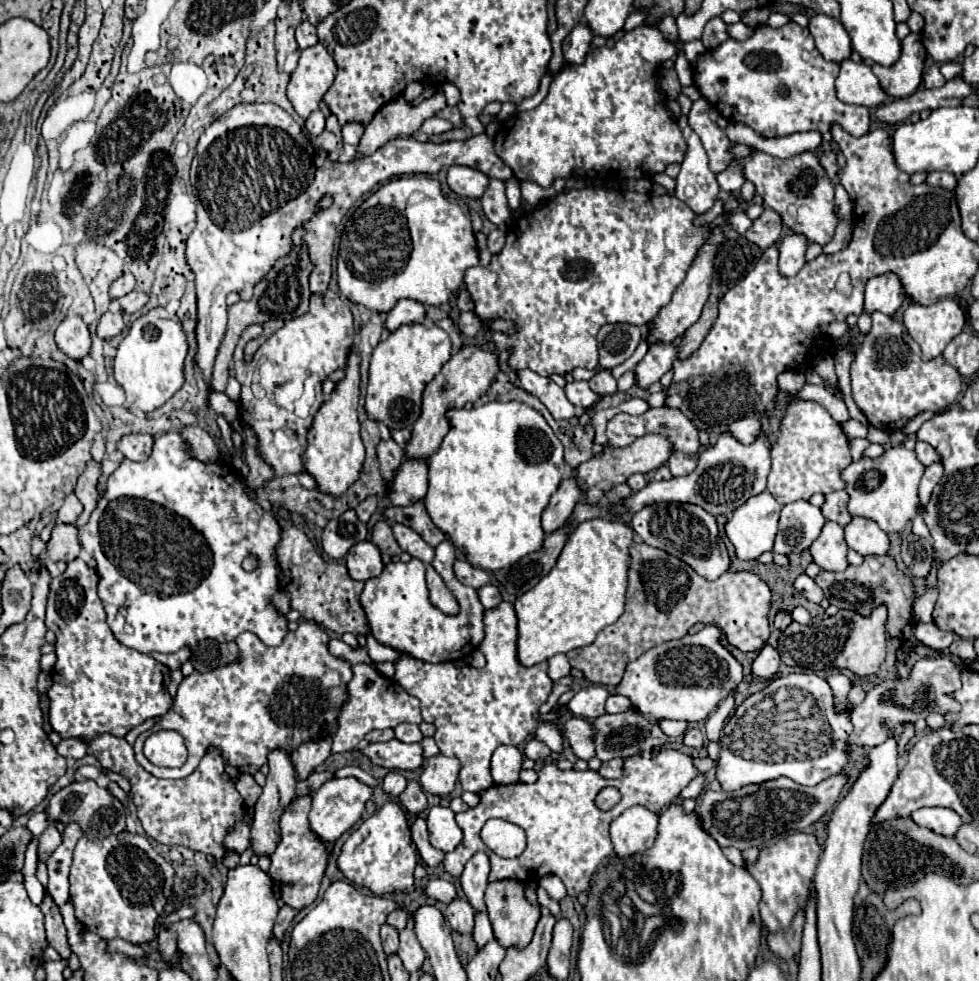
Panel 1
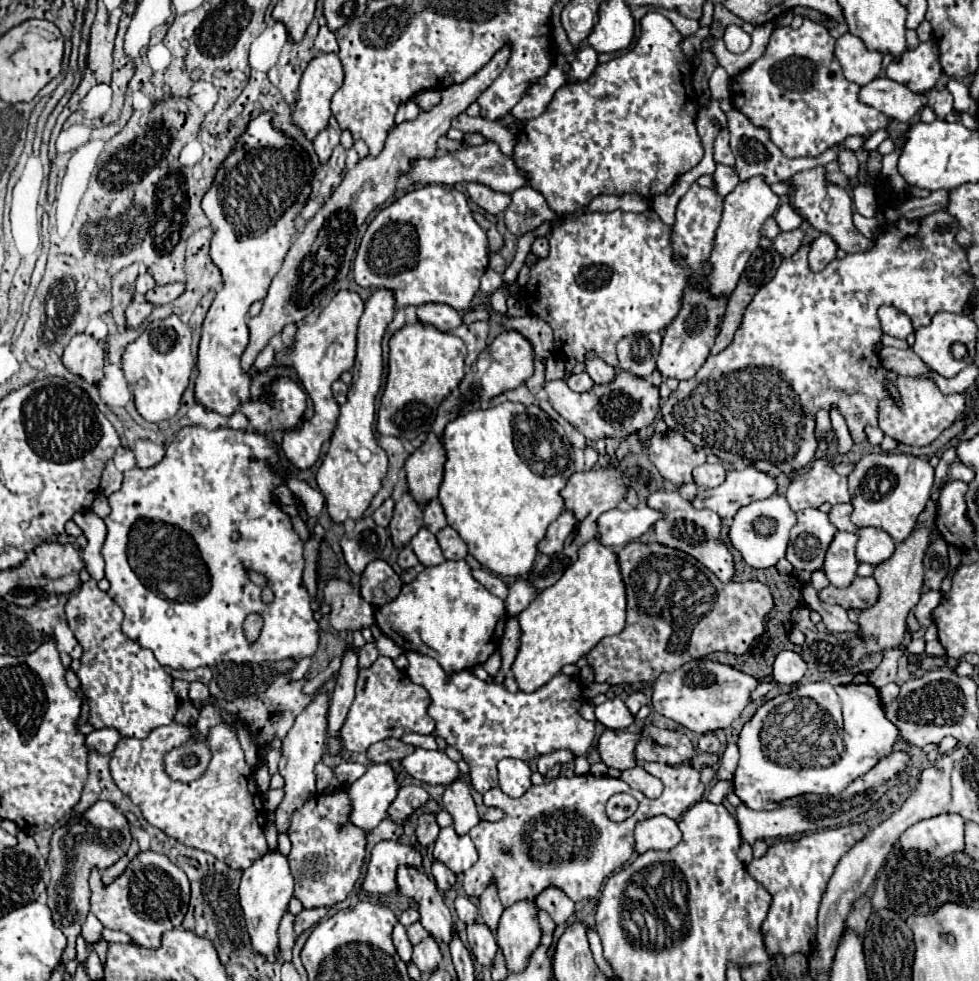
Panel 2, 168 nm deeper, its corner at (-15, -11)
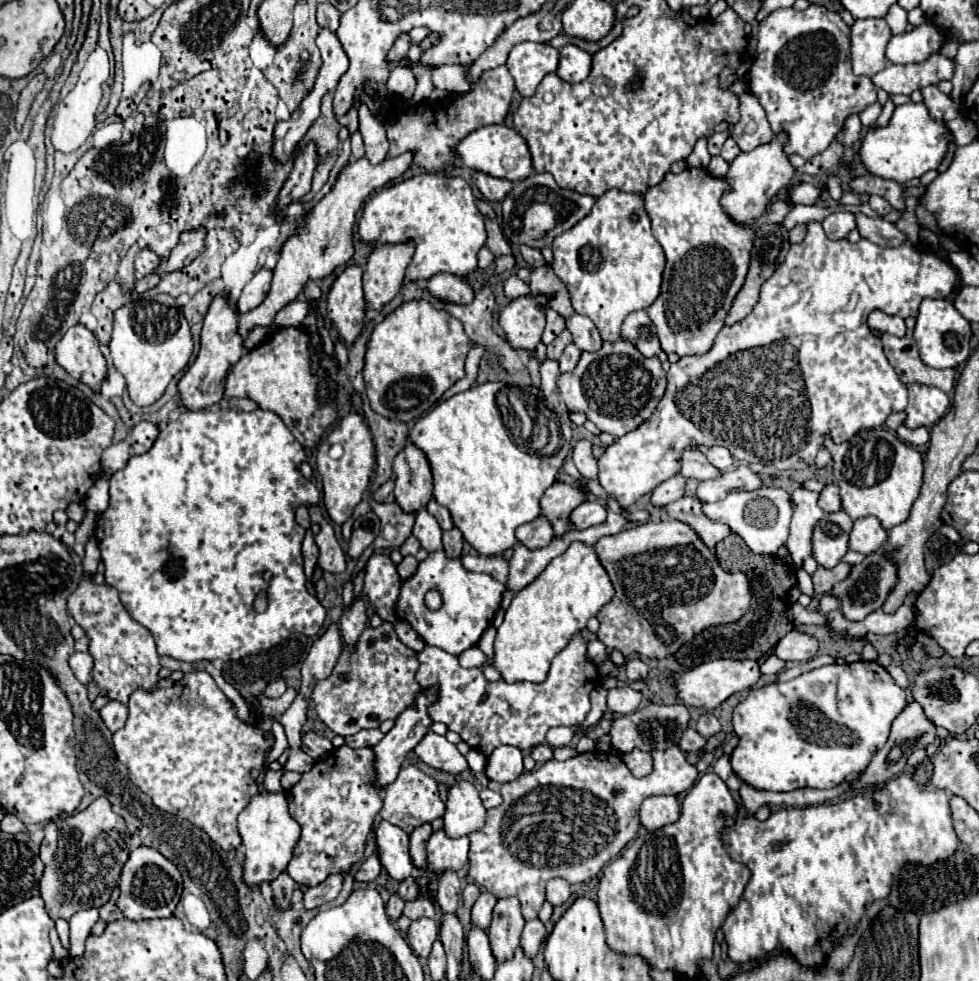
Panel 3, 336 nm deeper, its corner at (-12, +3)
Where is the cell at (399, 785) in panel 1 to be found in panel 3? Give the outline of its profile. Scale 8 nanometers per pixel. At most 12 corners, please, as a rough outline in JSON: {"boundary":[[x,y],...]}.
{"boundary":[[402,767],[380,817],[406,833],[444,815],[432,777]]}

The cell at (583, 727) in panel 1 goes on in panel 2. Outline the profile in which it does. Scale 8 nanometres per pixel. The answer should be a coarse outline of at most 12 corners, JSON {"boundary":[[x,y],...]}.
{"boundary":[[603,731],[599,755],[619,771],[635,767],[635,731]]}

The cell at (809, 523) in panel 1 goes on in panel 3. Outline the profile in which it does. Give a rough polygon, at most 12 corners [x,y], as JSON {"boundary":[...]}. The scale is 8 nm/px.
{"boundary":[[798,487],[786,547],[794,567],[812,555],[812,531],[824,517],[818,493]]}

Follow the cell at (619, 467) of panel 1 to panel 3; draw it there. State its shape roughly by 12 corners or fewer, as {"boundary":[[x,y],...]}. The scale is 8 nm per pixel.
{"boundary":[[556,481],[540,507],[556,537],[574,529],[570,513],[586,501],[586,485]]}

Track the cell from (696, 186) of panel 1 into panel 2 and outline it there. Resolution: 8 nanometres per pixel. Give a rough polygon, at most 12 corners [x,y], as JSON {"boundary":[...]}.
{"boundary":[[717,165],[715,191],[725,197],[739,183],[735,167]]}

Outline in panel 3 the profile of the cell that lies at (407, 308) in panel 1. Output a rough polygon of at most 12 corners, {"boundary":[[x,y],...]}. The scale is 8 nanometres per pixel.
{"boundary":[[432,277],[432,297],[468,305],[474,297],[460,277]]}

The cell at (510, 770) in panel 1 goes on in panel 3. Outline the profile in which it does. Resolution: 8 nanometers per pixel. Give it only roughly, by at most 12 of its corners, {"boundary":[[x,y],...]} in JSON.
{"boundary":[[500,745],[492,751],[484,773],[508,783],[524,771],[520,749]]}

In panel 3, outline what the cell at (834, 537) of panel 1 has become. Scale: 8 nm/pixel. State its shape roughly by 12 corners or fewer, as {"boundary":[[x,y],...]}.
{"boundary":[[826,513],[812,535],[812,555],[834,569],[848,551],[854,521]]}

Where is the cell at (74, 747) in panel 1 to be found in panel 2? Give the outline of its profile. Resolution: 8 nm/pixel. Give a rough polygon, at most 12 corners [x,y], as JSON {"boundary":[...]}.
{"boundary":[[195,725],[85,741],[149,825],[243,871],[267,851],[267,811],[233,727],[203,739],[191,783],[165,755]]}

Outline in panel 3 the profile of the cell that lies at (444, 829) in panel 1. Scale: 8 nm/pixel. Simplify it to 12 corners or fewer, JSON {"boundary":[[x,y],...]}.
{"boundary":[[444,829],[428,841],[434,873],[468,863],[468,837],[448,837]]}

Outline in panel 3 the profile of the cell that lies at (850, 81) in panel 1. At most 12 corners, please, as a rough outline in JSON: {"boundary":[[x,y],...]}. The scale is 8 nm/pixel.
{"boundary":[[934,53],[922,65],[886,65],[872,83],[890,95],[952,79],[954,61]]}

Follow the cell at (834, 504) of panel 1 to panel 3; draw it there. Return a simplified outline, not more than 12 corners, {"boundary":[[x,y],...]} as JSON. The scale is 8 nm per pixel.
{"boundary":[[834,483],[820,493],[820,505],[826,513],[842,509],[838,487]]}

